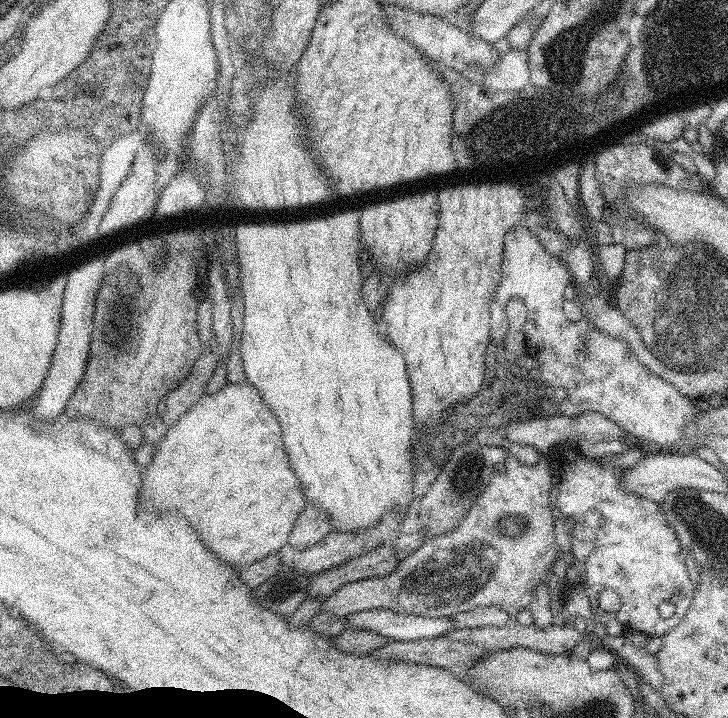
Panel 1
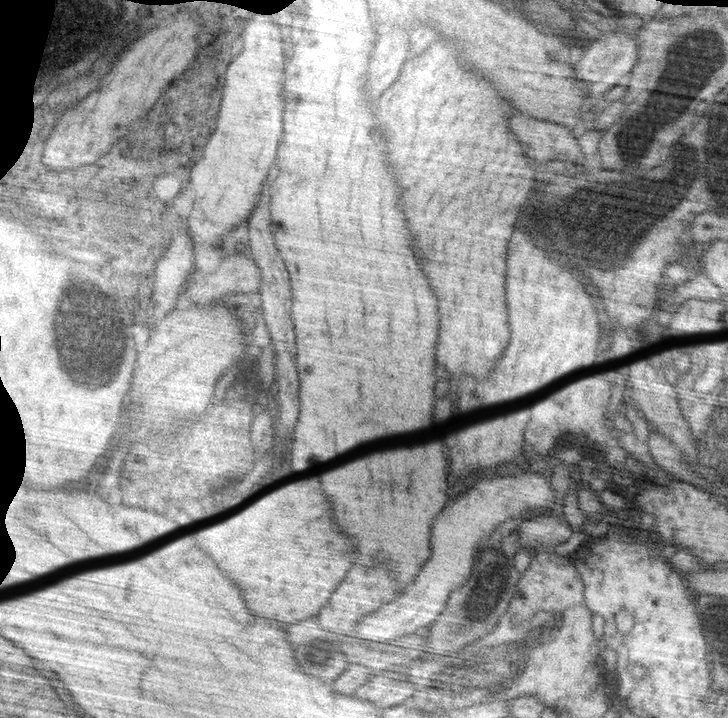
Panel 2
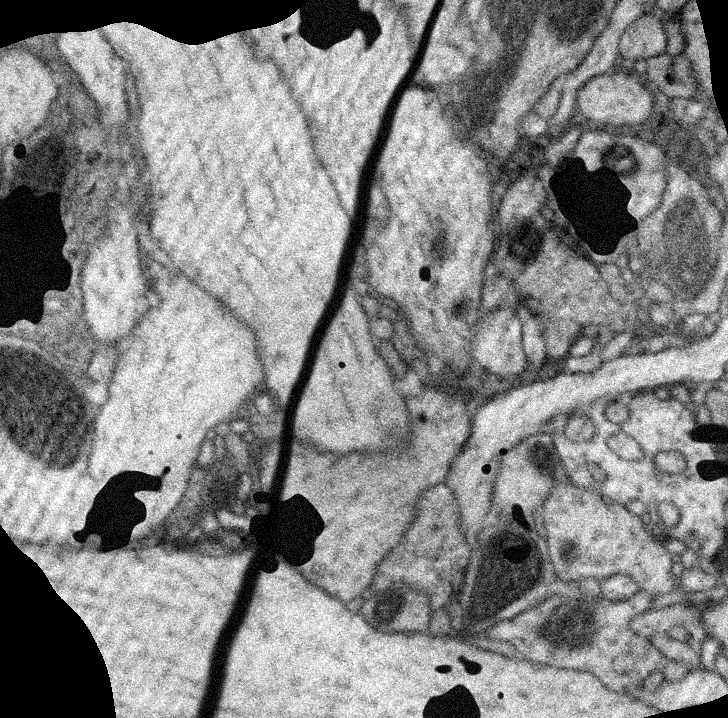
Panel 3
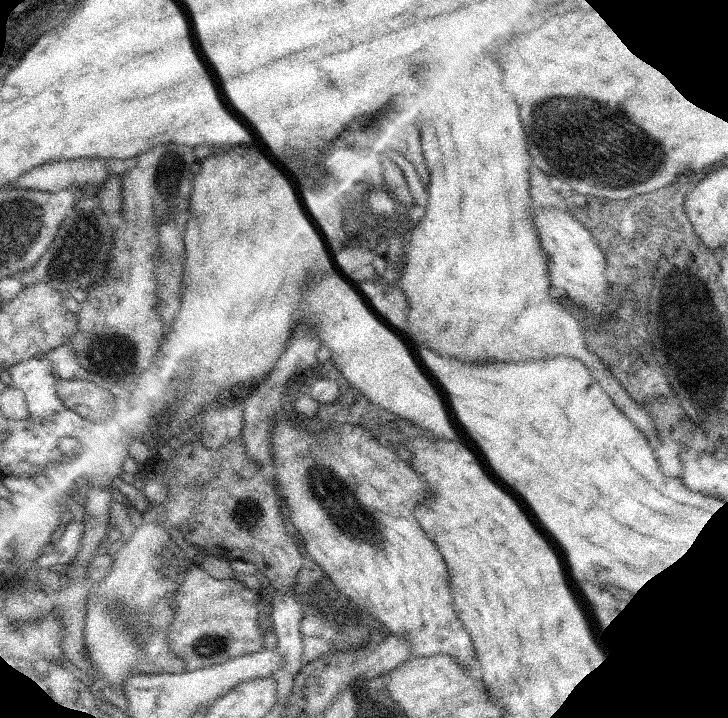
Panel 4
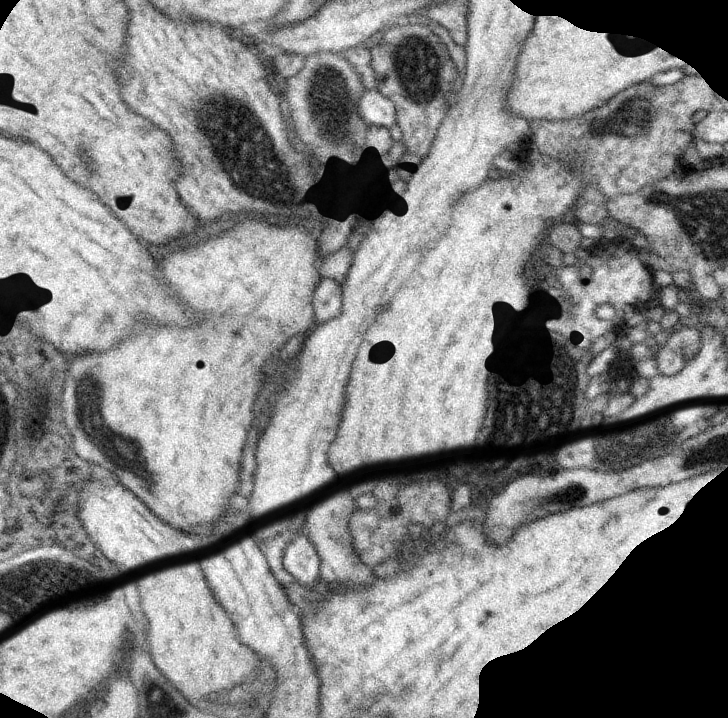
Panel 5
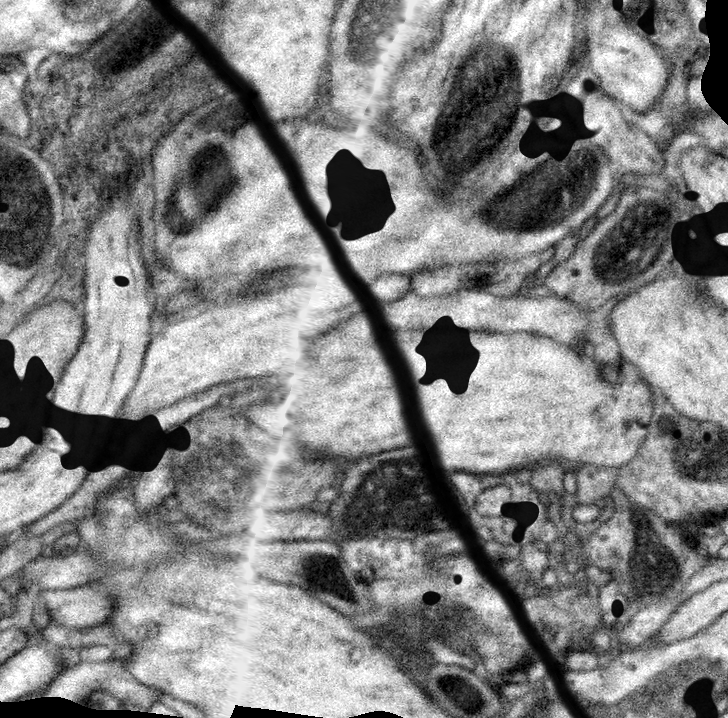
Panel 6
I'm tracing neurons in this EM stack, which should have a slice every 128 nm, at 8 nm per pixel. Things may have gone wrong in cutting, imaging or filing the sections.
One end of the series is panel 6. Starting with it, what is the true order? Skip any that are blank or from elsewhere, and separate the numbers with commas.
6, 5, 4, 3, 2, 1

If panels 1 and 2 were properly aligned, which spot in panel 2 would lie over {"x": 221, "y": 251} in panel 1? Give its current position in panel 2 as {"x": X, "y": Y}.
{"x": 280, "y": 361}

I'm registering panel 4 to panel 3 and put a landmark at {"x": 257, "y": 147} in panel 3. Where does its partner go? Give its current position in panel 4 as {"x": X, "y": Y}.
{"x": 535, "y": 479}

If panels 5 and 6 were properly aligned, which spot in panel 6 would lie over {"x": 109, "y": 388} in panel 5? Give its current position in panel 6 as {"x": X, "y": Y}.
{"x": 226, "y": 134}

